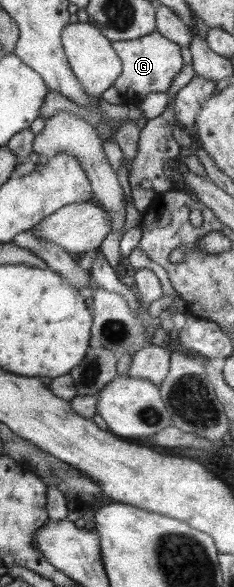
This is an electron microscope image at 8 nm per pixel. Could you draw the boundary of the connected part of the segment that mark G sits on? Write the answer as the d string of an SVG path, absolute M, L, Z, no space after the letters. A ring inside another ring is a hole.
M157 30L137 39L112 41L112 46L122 61L121 75L115 79L115 84L112 87L117 89L126 105L137 105L147 97L148 93L168 92L174 77L184 66L180 45L167 39Z

